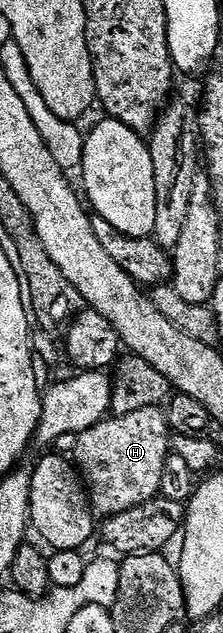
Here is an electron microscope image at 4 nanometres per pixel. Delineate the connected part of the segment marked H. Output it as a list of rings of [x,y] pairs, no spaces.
[[[152,406],[121,417],[112,415],[76,439],[74,464],[97,514],[111,515],[138,507],[157,496],[162,467],[170,452],[170,430],[163,408]]]

